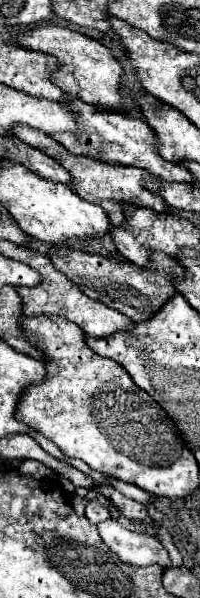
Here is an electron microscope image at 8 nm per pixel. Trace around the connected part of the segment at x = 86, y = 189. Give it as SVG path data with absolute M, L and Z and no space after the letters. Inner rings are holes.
M16 126L16 138L22 140L22 142L26 142L26 144L32 146L32 148L42 150L42 152L48 154L50 158L58 160L58 162L64 166L64 170L68 170L70 176L72 176L72 190L74 190L80 198L84 198L84 200L88 200L88 202L98 204L100 208L104 208L106 214L108 214L108 218L110 218L110 222L112 222L114 226L122 226L122 224L126 222L124 212L122 212L122 206L120 206L122 202L132 202L132 204L144 206L144 208L152 208L152 210L156 210L156 212L172 212L172 210L166 206L166 202L164 202L158 194L152 194L152 192L148 192L148 190L142 186L144 180L156 180L150 172L146 172L146 170L142 170L142 168L120 166L120 164L106 164L106 162L100 162L100 160L96 160L96 158L70 154L62 144L58 144L56 140L52 140L52 138L46 136L46 134L40 134L38 130L28 130L28 126Z

